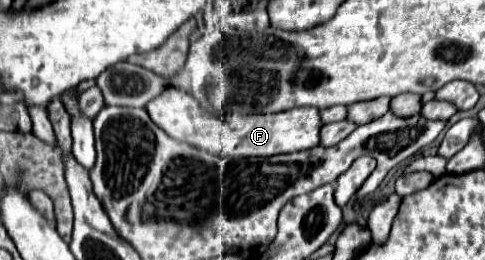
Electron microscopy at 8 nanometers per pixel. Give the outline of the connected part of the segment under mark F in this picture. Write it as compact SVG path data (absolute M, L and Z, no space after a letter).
M175 87L165 89L145 107L151 119L173 139L199 147L219 157L271 157L279 153L295 153L319 145L321 111L315 107L295 107L273 115L231 115L231 125L207 113L191 95Z

